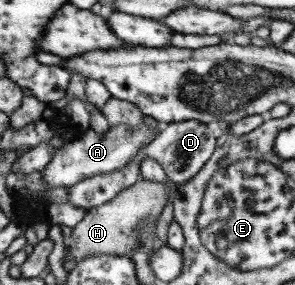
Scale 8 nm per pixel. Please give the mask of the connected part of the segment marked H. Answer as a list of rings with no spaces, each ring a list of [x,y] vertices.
[[[136,181],[133,185],[124,187],[113,199],[87,211],[82,219],[71,229],[70,238],[74,241],[74,246],[66,247],[63,251],[71,255],[78,263],[83,256],[89,255],[114,255],[127,256],[135,248],[139,248],[137,243],[137,224],[143,218],[149,218],[149,222],[157,223],[157,217],[170,199],[170,183],[155,183],[155,181]]]

